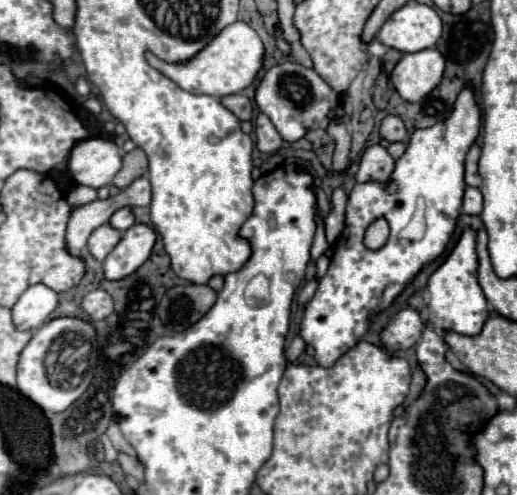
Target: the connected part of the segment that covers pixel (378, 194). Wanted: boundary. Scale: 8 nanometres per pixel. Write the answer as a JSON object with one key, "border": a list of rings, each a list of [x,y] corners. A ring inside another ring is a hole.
{"border":[[[464,85],[452,113],[444,121],[412,133],[406,153],[396,161],[390,185],[378,185],[378,181],[354,185],[346,205],[346,225],[336,241],[328,273],[320,279],[316,295],[304,307],[300,335],[314,347],[318,365],[330,367],[346,349],[354,347],[366,333],[372,313],[388,307],[404,285],[444,251],[454,233],[466,189],[464,159],[480,133],[480,125],[482,113],[474,89],[472,85]],[[418,197],[422,197],[426,205],[426,235],[420,241],[400,239],[398,231],[410,221]],[[382,215],[390,223],[390,239],[382,249],[370,251],[364,247],[362,237],[366,227]]]}

